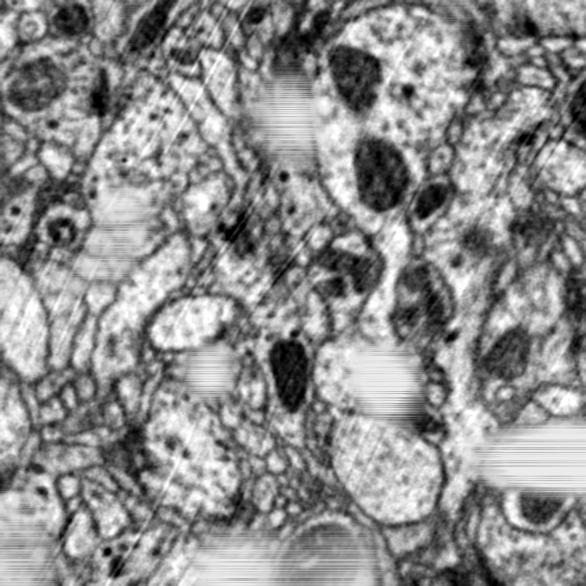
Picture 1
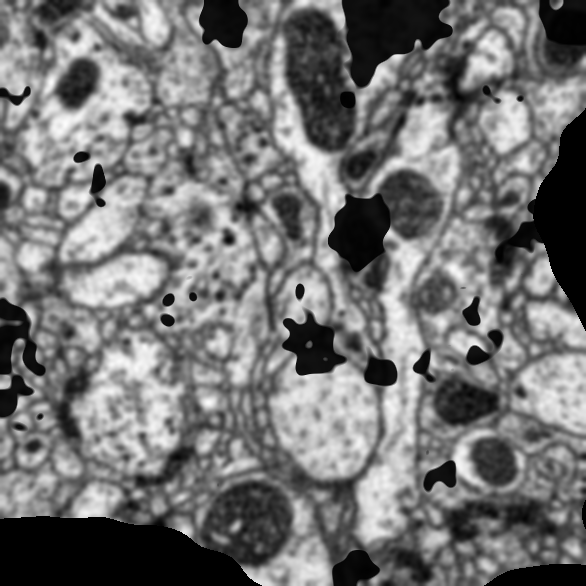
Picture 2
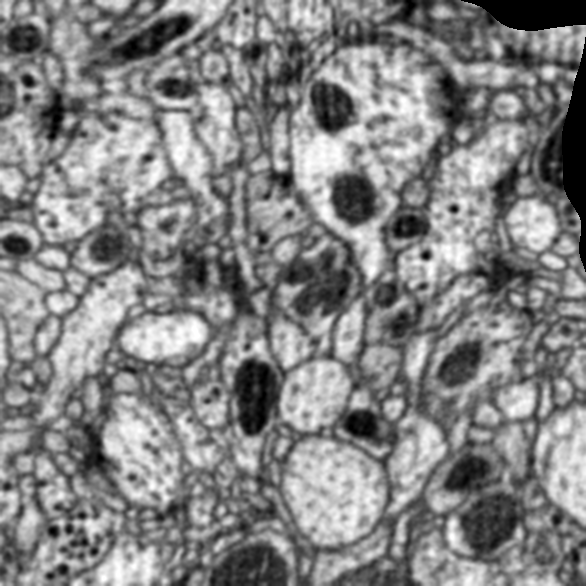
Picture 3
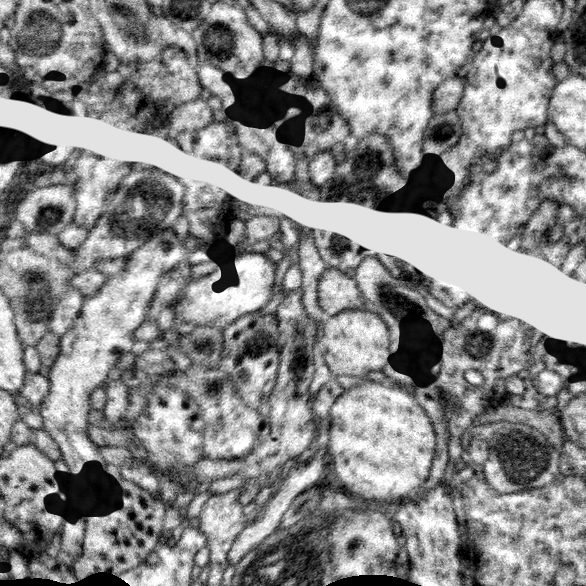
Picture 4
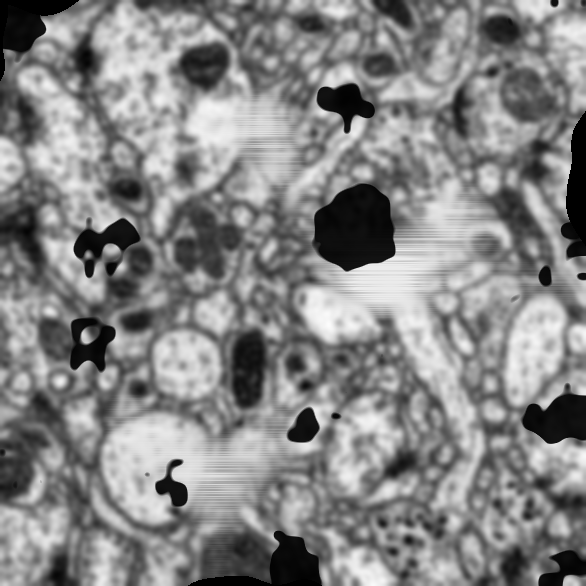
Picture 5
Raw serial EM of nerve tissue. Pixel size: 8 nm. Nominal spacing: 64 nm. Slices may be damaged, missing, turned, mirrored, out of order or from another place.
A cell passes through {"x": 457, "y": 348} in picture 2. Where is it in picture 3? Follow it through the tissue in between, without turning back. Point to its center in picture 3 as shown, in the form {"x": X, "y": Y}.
{"x": 520, "y": 401}

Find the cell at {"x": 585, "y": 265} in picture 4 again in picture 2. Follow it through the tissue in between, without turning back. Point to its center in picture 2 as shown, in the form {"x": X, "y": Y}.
{"x": 541, "y": 277}

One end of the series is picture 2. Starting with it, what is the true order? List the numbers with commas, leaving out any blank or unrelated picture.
2, 1, 3, 5, 4

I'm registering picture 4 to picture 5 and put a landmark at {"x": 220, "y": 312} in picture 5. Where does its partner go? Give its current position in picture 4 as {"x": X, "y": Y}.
{"x": 326, "y": 291}

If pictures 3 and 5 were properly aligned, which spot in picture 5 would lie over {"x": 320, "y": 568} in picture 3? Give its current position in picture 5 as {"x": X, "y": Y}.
{"x": 162, "y": 543}

